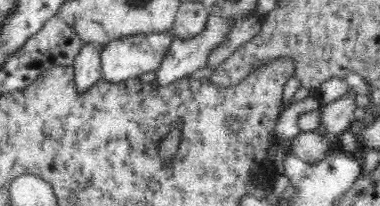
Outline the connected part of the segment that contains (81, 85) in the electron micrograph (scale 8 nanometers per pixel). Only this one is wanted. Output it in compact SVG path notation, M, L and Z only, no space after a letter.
M83 42L72 67L74 82L77 83L78 90L86 91L103 76L100 48L94 43Z

